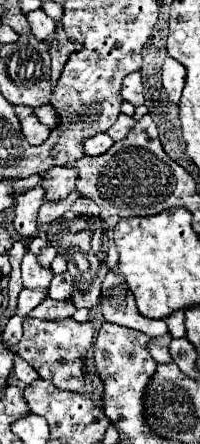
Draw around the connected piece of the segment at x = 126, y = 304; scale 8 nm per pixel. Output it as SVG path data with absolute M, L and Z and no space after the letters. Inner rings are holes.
M109 271L103 279L101 311L103 311L105 321L143 331L149 337L159 337L159 335L167 333L165 321L161 321L161 319L151 321L151 319L139 315L135 299L131 295L131 289L127 287L125 279L119 273L113 273L113 271Z

